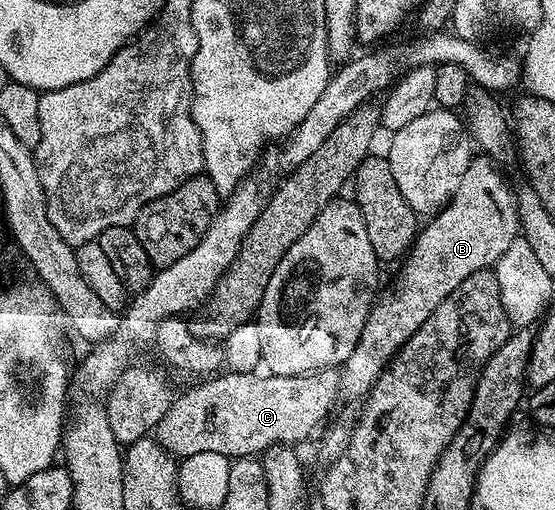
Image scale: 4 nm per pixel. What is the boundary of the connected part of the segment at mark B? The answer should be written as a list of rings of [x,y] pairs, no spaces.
[[[487,156],[472,157],[450,202],[428,221],[431,223],[424,230],[422,227],[418,231],[402,263],[404,266],[393,294],[380,297],[371,307],[357,347],[340,369],[342,399],[366,397],[404,343],[425,320],[429,320],[429,316],[433,316],[433,312],[437,312],[441,300],[445,300],[461,280],[469,280],[473,272],[494,267],[505,248],[520,237],[516,191],[511,191],[506,176],[491,162],[494,161]]]

